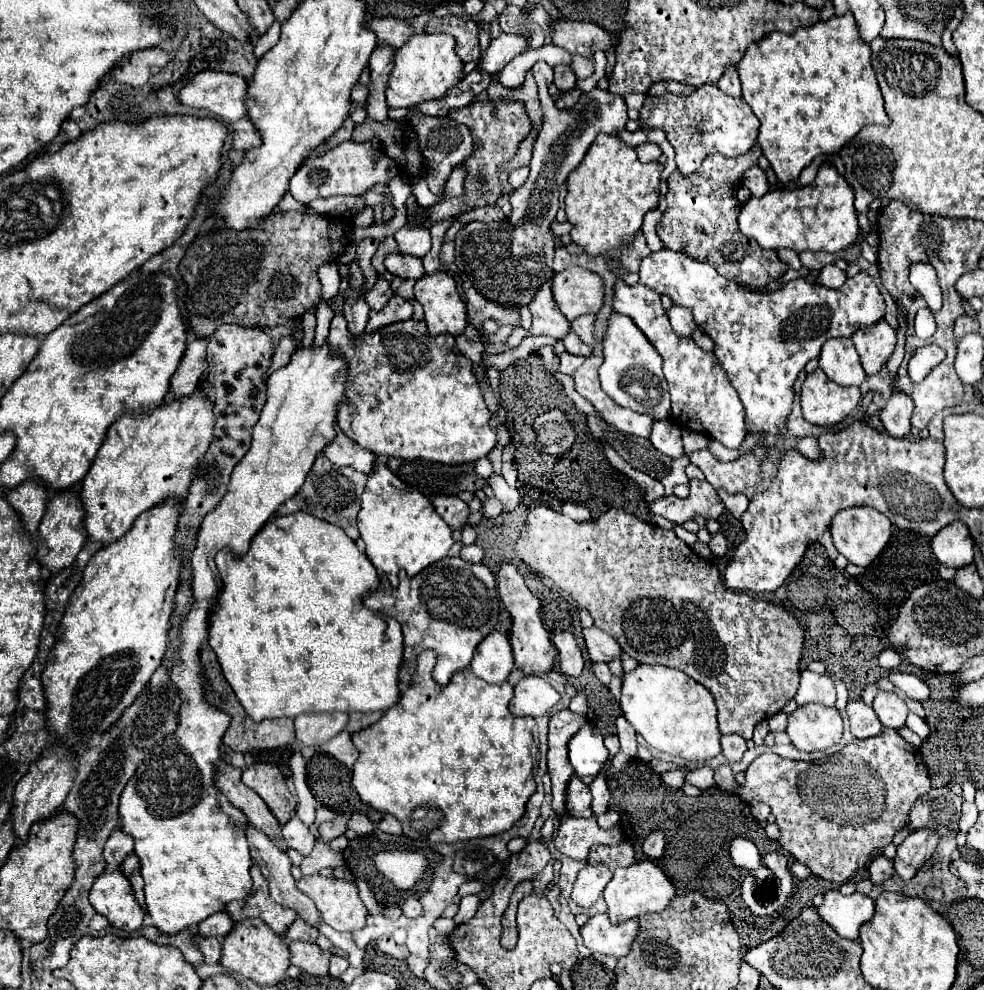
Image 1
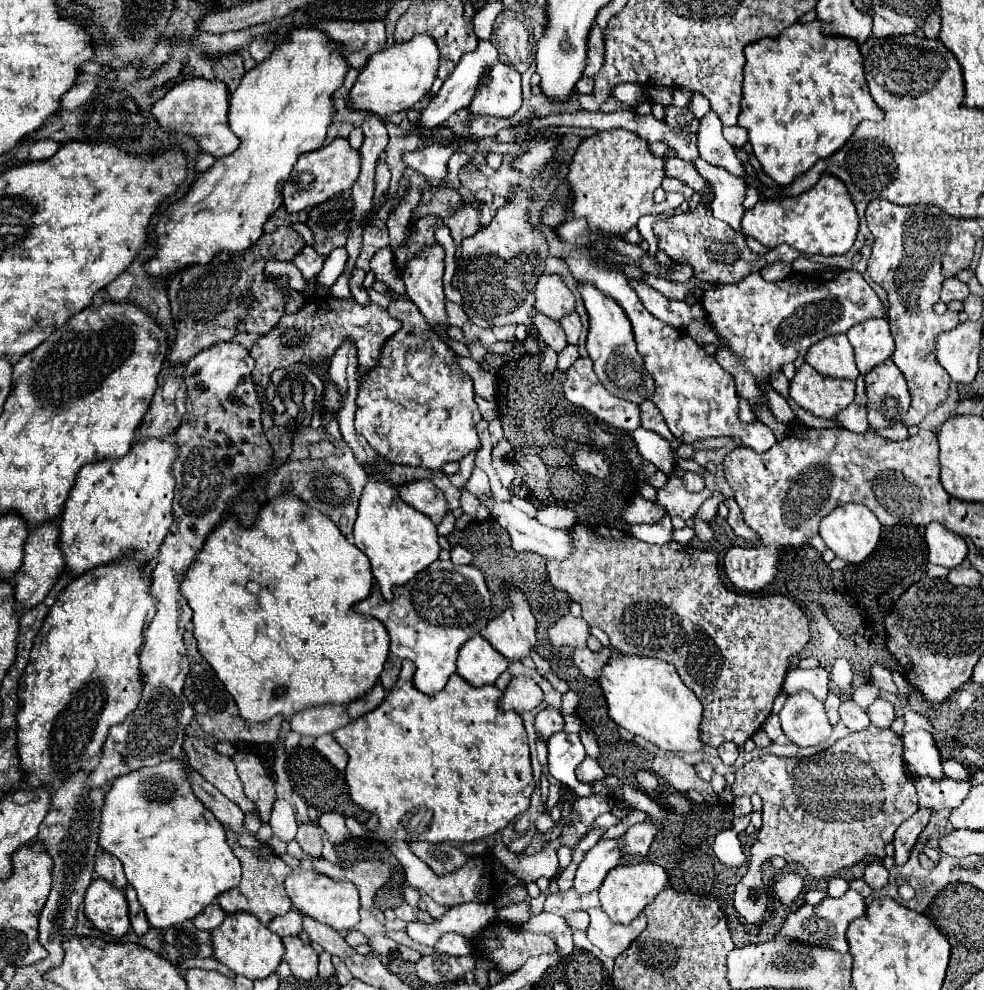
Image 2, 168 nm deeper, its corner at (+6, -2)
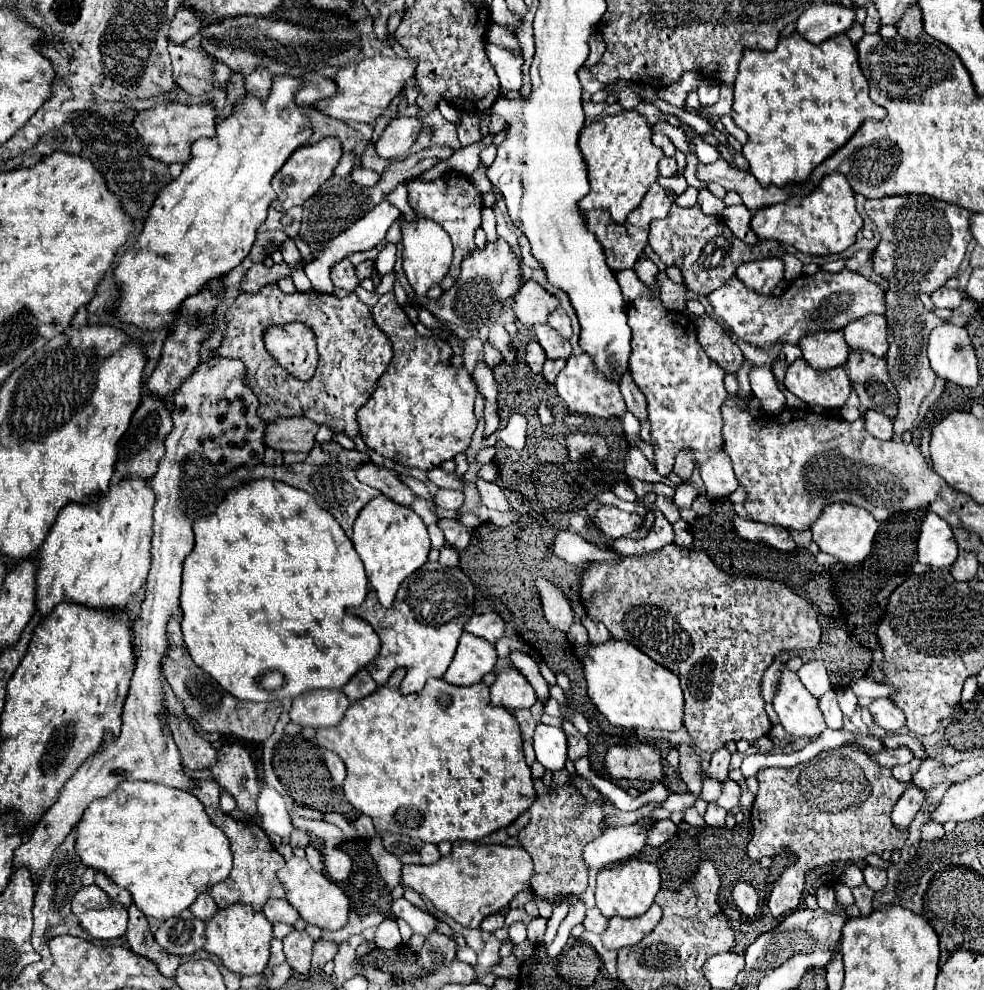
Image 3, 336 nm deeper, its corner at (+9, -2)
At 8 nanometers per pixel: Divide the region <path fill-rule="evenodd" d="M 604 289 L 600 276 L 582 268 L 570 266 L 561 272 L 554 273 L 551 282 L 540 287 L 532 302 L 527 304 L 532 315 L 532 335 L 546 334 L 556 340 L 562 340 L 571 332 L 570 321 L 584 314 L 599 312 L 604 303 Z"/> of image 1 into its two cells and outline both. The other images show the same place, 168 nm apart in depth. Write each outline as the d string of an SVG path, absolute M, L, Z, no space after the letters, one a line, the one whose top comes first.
M570 266L554 273L551 287L558 308L569 321L584 314L596 315L603 306L604 289L600 276L581 266Z
M551 282L540 287L527 307L532 315L532 335L546 334L562 340L571 332L570 321L562 314L554 300Z

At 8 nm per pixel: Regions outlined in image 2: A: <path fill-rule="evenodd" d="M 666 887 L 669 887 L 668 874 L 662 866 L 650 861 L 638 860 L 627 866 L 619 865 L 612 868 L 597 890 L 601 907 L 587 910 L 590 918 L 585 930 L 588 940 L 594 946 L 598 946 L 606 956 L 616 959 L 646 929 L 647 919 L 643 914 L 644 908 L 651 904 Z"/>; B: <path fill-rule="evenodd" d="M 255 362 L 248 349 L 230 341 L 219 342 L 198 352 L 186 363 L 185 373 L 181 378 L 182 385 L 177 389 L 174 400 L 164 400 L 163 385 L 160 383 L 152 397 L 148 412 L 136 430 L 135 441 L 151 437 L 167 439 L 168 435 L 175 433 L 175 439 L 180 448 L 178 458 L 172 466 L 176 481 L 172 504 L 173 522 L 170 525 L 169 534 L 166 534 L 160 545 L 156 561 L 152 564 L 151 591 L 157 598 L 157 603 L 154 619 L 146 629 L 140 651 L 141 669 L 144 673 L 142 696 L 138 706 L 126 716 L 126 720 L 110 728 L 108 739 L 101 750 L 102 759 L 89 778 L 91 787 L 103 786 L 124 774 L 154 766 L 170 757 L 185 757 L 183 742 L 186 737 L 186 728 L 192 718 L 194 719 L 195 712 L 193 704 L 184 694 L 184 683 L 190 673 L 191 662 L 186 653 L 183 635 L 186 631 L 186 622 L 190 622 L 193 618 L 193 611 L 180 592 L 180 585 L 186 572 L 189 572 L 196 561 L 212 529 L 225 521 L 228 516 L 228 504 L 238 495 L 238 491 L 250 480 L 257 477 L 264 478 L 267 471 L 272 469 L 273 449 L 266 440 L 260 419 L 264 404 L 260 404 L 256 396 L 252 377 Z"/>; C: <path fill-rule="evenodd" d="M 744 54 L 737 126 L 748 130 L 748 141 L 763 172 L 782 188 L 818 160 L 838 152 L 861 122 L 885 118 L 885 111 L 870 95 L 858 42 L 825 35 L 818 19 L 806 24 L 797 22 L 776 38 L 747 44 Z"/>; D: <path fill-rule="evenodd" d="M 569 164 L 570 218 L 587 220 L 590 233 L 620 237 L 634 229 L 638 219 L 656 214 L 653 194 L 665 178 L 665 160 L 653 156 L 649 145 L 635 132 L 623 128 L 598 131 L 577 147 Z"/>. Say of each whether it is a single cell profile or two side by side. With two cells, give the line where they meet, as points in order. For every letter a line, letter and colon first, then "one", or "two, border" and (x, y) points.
A: two, border (601, 907), (607, 916), (617, 923), (627, 923), (640, 912), (642, 913)
B: two, border (182, 384), (186, 387), (185, 411), (180, 423), (174, 430), (175, 432)
C: one
D: one

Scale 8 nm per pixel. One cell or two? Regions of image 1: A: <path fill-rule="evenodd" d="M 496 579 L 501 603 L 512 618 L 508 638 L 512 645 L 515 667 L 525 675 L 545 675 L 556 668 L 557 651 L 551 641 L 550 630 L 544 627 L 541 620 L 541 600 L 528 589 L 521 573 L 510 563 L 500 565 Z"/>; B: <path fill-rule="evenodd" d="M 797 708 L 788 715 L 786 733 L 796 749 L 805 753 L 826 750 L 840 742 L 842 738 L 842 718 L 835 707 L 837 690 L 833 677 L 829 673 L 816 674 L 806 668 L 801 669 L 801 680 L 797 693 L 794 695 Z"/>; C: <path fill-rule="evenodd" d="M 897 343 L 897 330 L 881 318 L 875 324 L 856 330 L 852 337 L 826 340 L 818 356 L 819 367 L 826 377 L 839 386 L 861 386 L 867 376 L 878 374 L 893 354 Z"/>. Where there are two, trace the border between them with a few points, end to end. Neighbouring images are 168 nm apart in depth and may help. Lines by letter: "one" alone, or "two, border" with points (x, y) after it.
A: one
B: two, border (798, 706), (816, 702), (834, 707)
C: two, border (851, 337), (860, 360), (861, 368), (867, 375)

